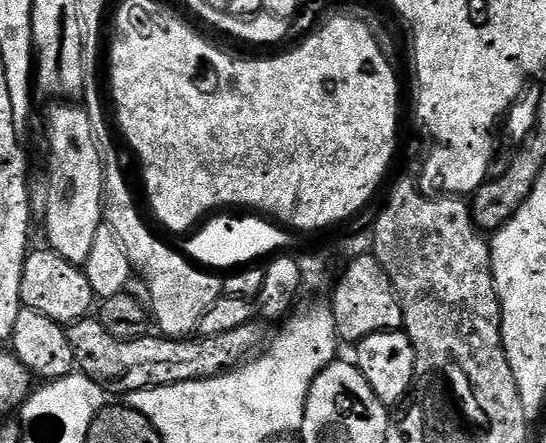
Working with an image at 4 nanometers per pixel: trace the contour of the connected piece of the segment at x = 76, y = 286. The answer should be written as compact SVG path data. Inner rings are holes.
M51 247L43 248L33 248L24 258L20 303L23 308L42 311L46 319L54 319L59 325L67 327L89 316L98 298L81 266L62 259L62 255L55 253ZM92 304L94 304L93 309Z

